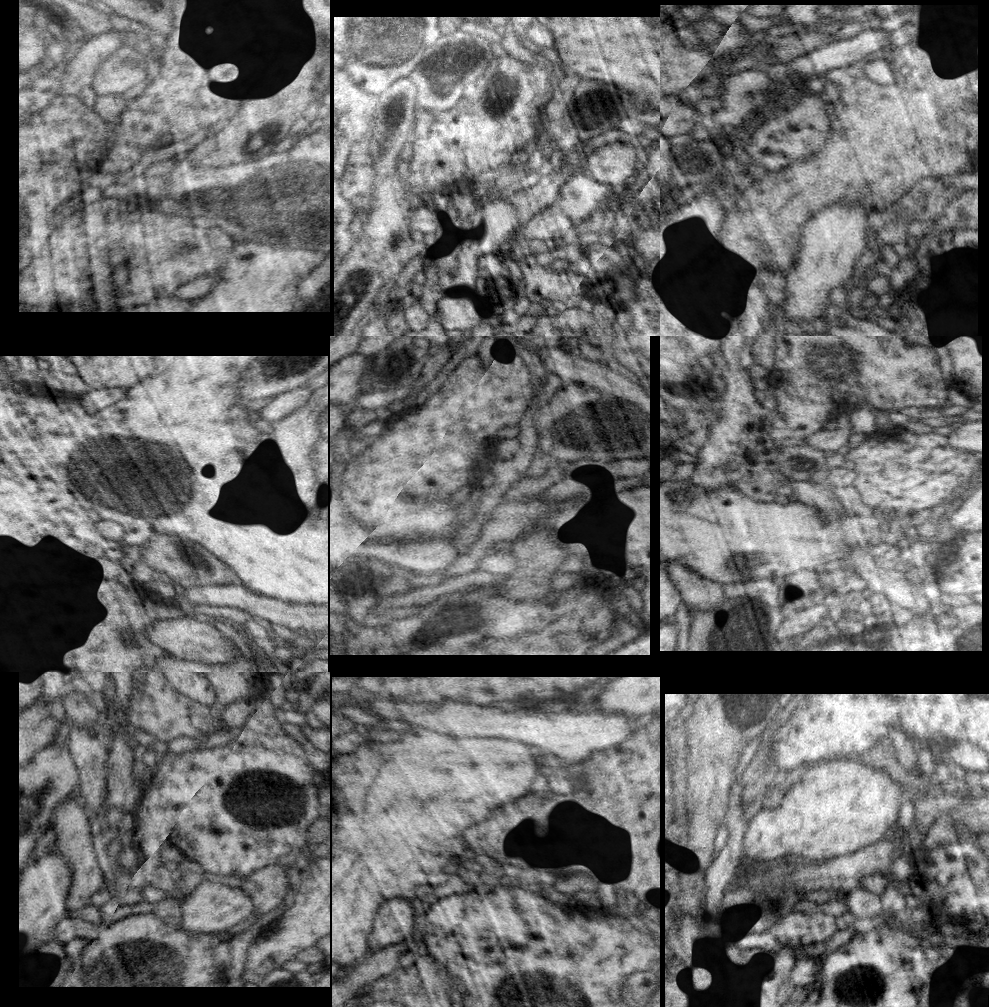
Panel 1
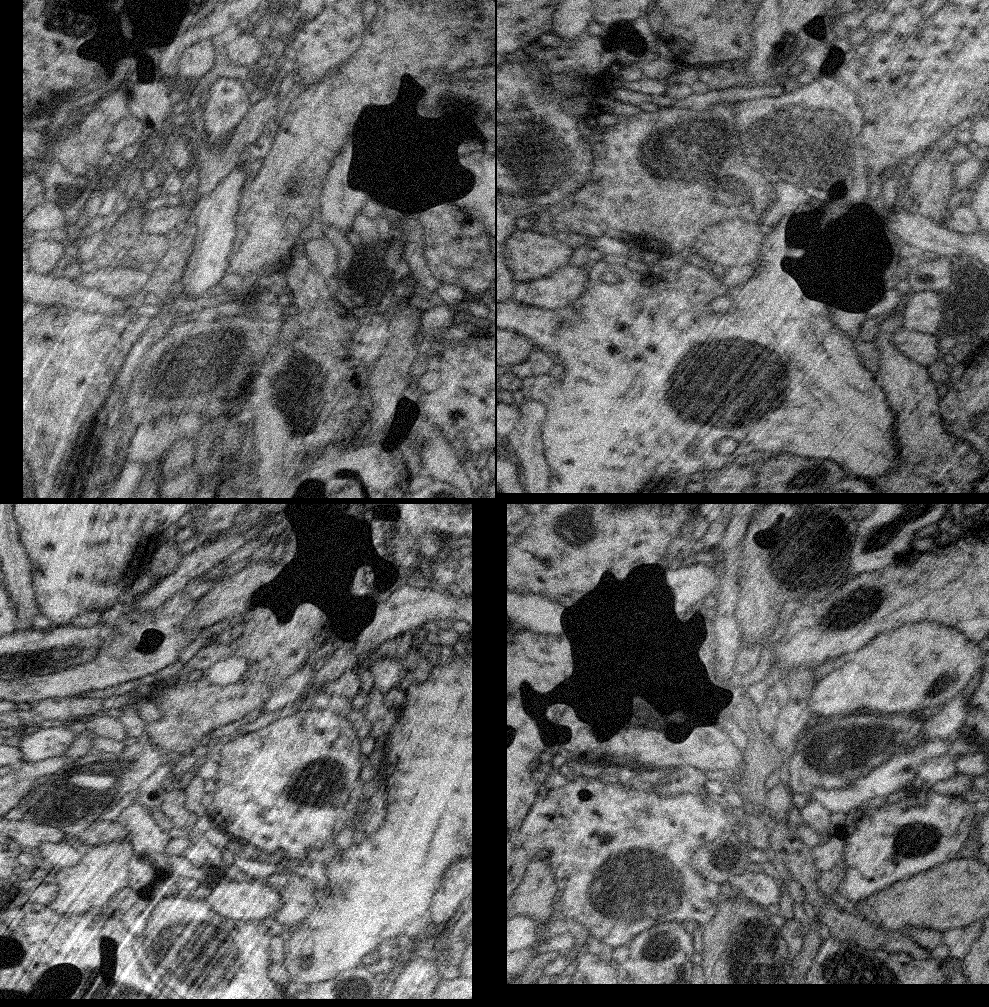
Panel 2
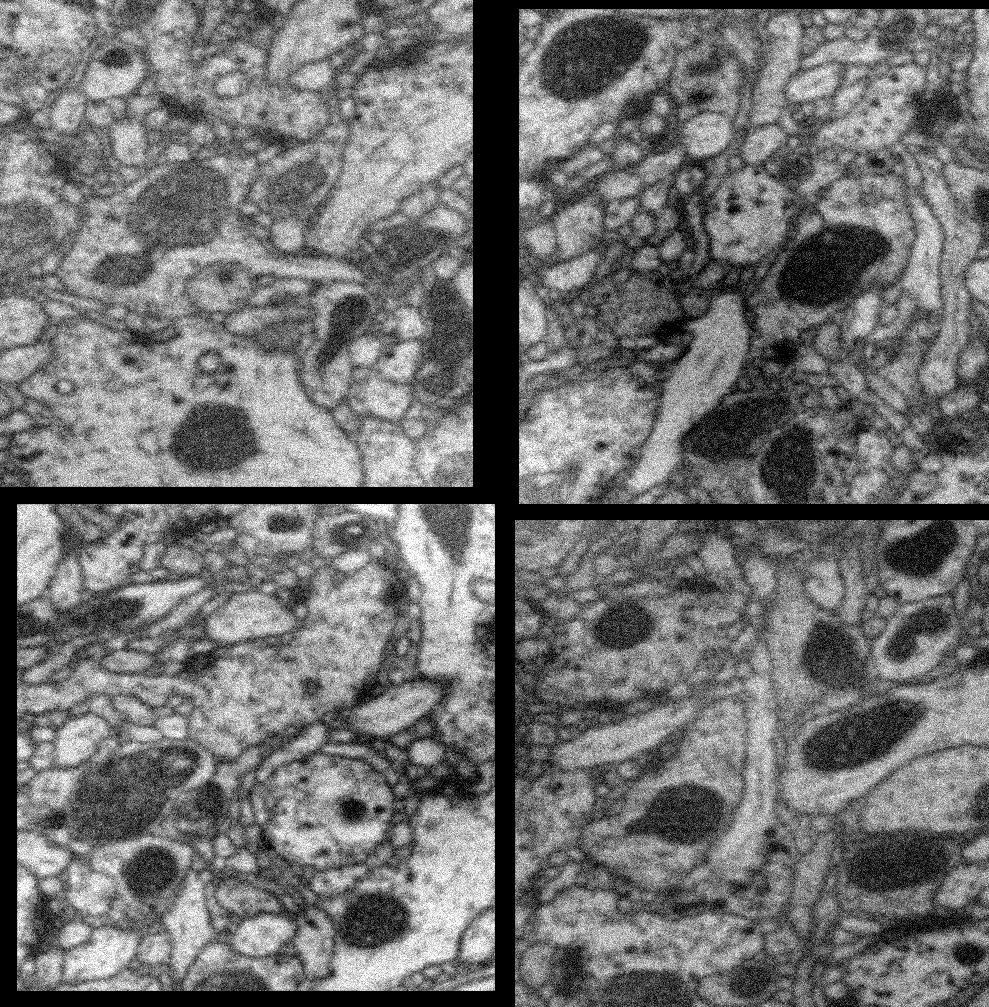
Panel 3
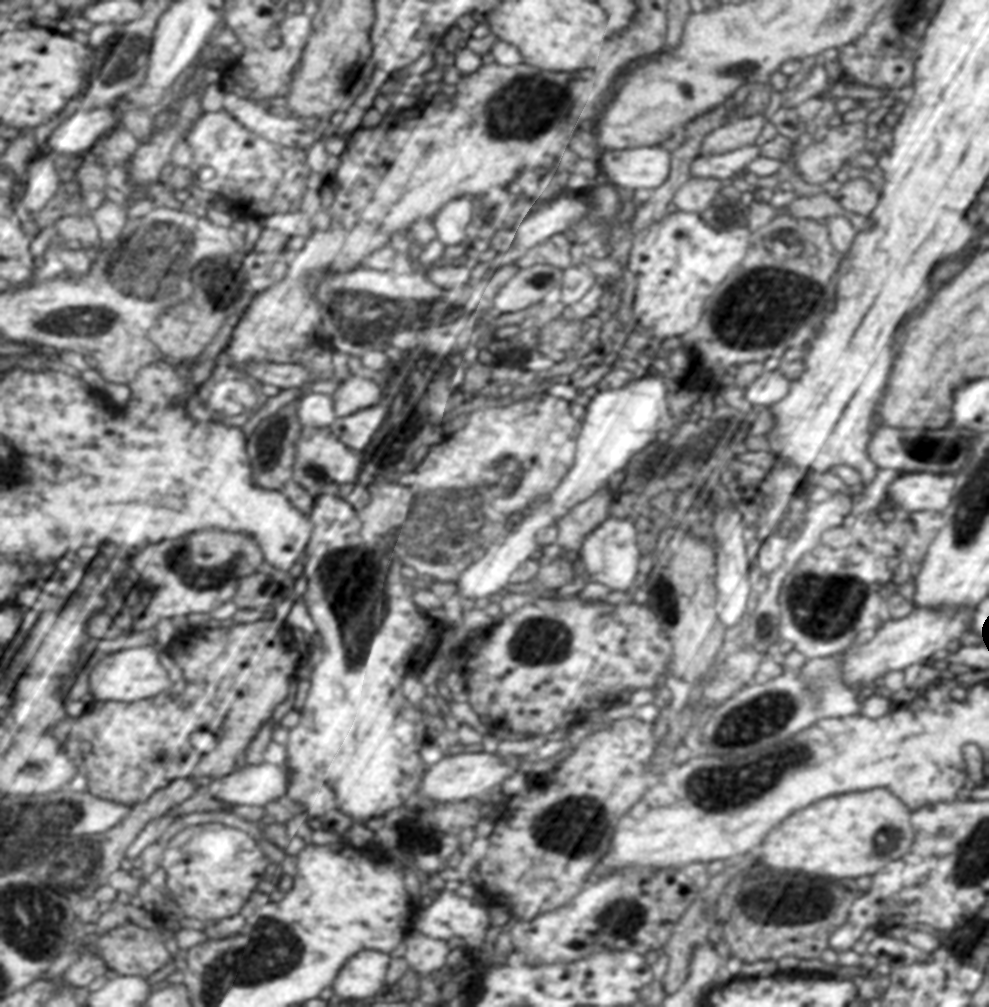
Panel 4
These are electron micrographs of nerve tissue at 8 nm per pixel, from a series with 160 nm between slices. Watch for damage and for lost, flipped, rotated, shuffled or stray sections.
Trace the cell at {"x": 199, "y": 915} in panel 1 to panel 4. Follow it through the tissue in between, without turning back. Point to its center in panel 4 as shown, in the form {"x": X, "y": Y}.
{"x": 125, "y": 994}

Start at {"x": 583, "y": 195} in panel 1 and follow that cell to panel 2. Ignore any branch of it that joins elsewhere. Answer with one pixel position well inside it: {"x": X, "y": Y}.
{"x": 152, "y": 101}

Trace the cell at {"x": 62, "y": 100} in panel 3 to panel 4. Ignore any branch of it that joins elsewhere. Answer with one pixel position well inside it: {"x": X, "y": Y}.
{"x": 44, "y": 181}

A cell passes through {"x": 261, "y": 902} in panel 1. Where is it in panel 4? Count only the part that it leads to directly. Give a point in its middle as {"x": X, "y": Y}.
{"x": 173, "y": 1006}

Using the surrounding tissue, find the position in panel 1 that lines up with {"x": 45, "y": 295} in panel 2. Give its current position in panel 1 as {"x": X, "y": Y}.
{"x": 463, "y": 354}

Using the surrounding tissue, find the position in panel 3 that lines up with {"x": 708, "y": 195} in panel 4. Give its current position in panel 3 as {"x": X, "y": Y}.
{"x": 768, "y": 154}

